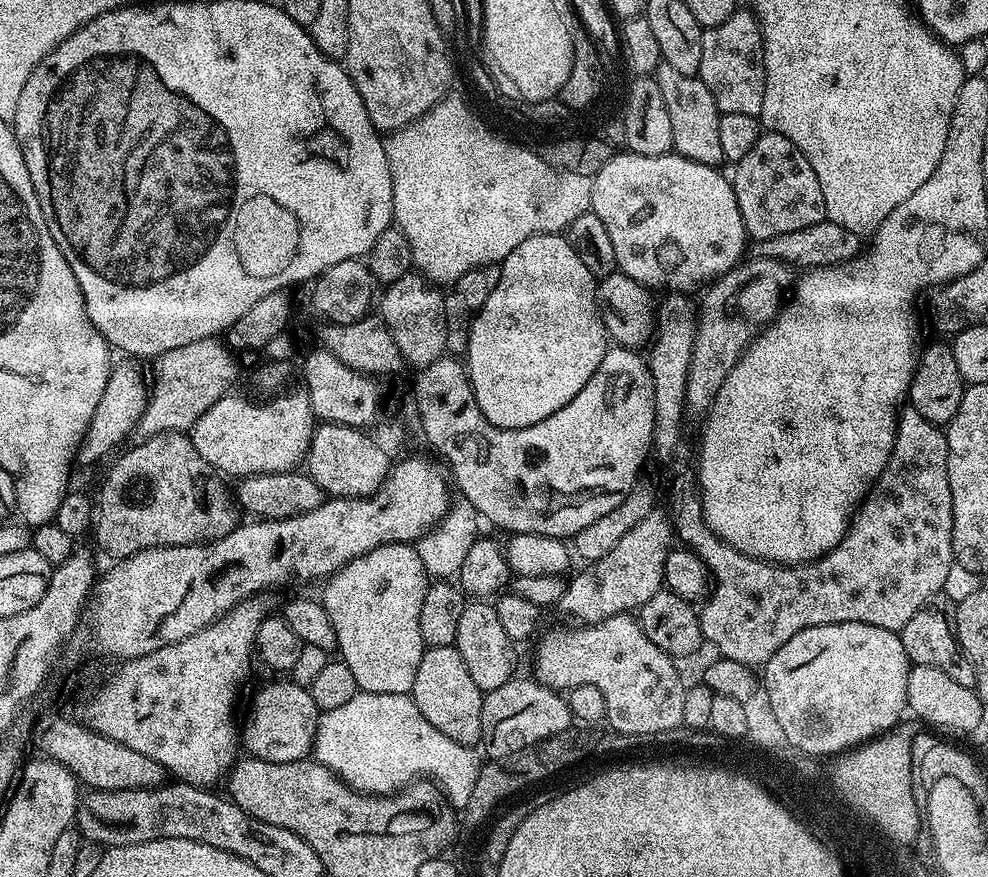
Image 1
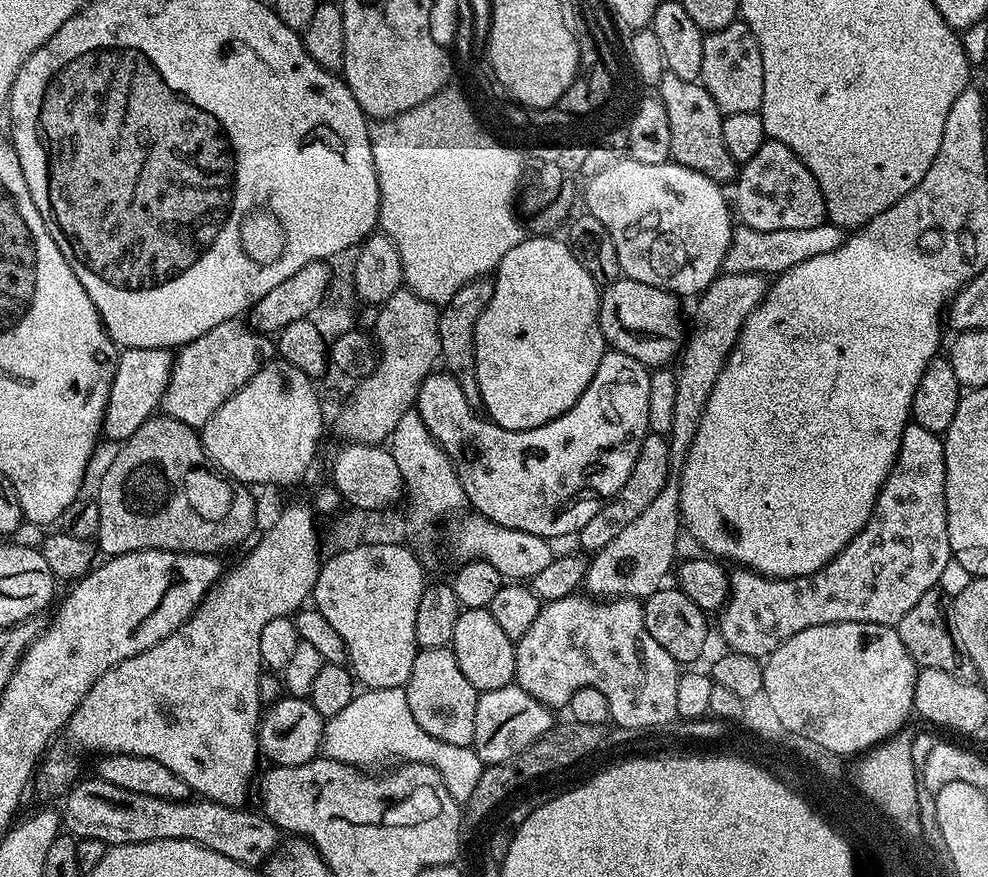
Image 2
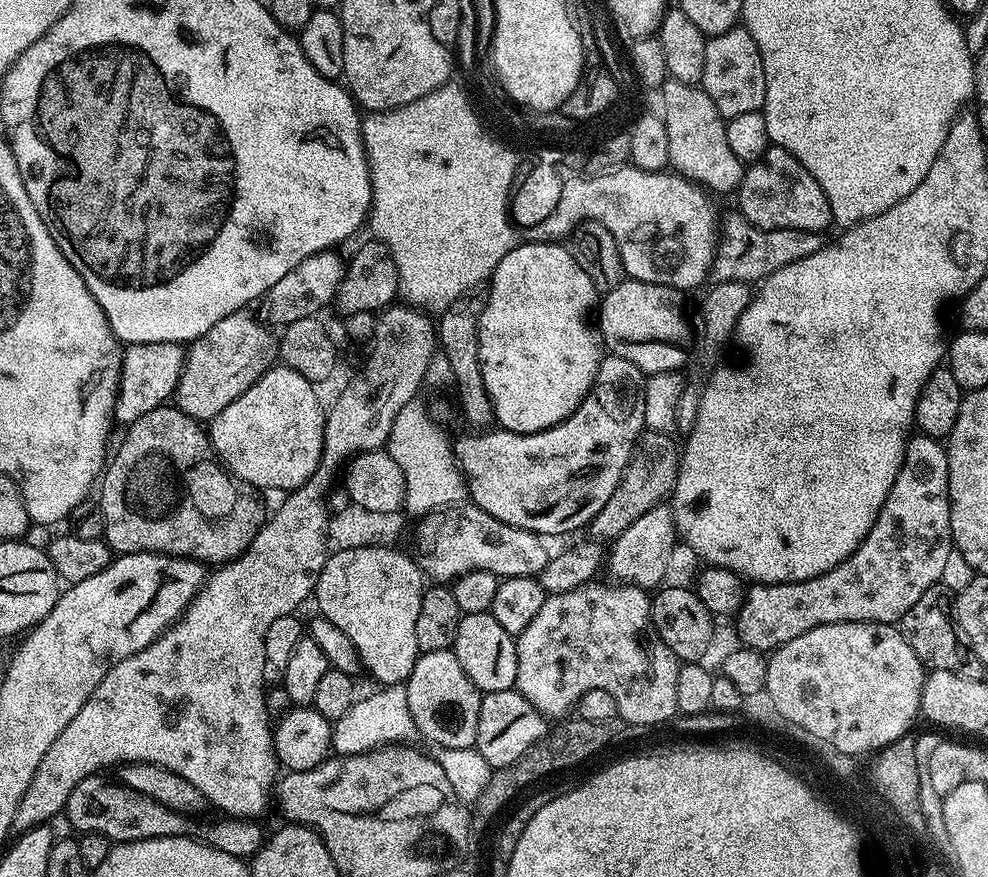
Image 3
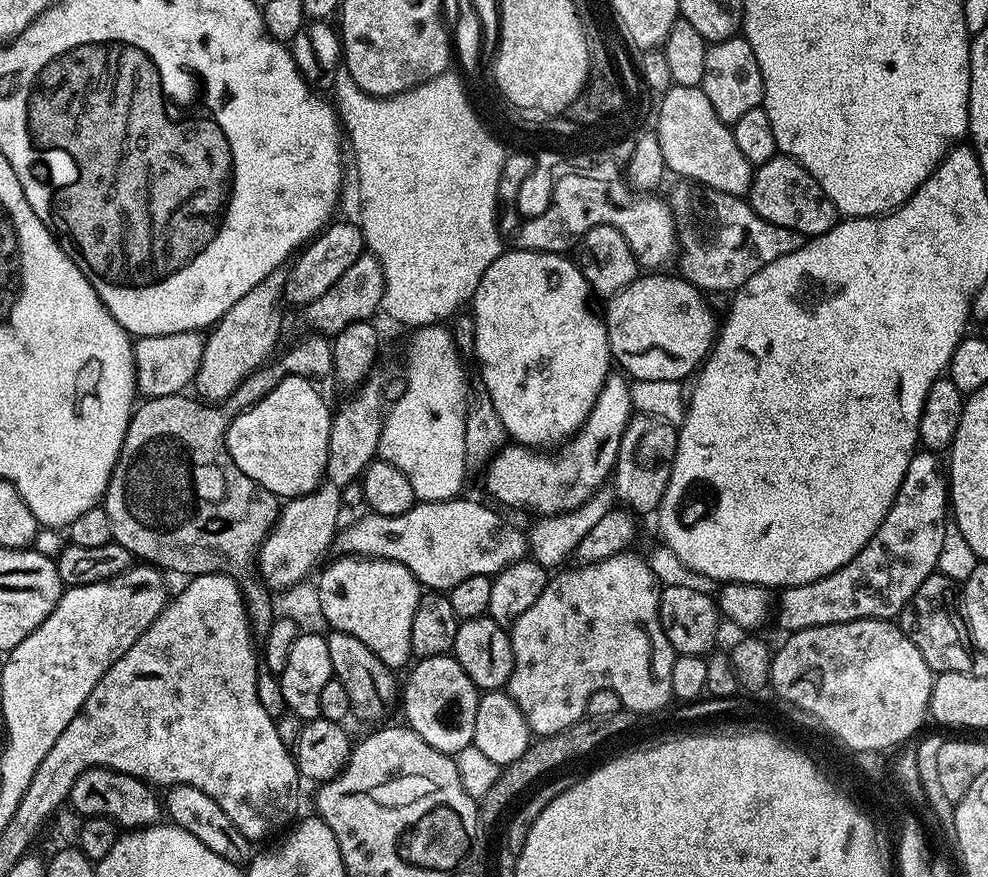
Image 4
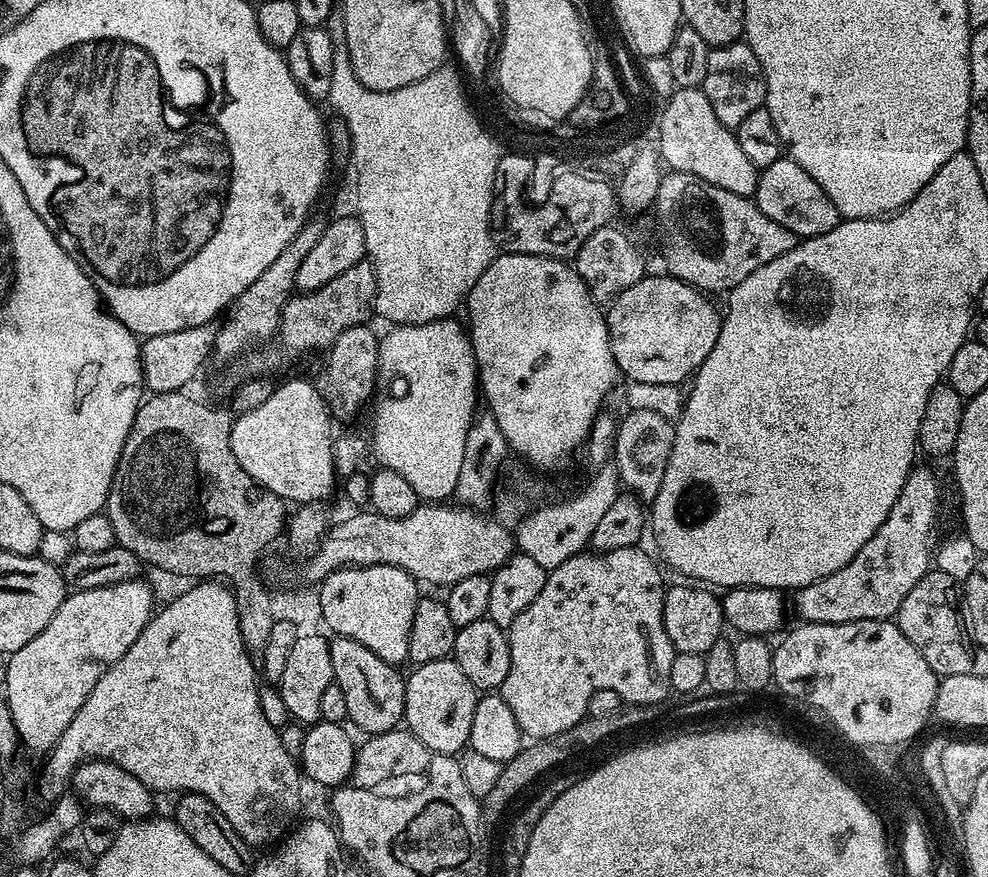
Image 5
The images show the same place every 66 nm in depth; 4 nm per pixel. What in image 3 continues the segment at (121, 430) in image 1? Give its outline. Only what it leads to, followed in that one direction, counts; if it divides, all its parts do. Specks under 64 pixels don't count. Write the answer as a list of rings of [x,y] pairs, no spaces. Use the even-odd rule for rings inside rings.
[[[146,342],[145,344],[129,344],[123,349],[120,357],[120,390],[116,393],[116,406],[113,412],[115,423],[127,426],[142,418],[142,414],[150,414],[150,410],[167,405],[176,395],[176,387],[184,369],[186,348],[184,344],[174,342]]]

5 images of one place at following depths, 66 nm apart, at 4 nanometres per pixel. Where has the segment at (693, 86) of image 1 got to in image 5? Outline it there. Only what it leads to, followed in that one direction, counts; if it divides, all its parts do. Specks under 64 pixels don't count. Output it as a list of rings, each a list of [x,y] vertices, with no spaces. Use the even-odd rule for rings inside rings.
[[[703,87],[677,88],[675,94],[667,97],[663,104],[658,135],[661,161],[673,172],[694,174],[702,178],[702,182],[730,190],[730,194],[755,197],[757,165],[752,164],[742,146],[738,146],[735,131],[718,122]]]

